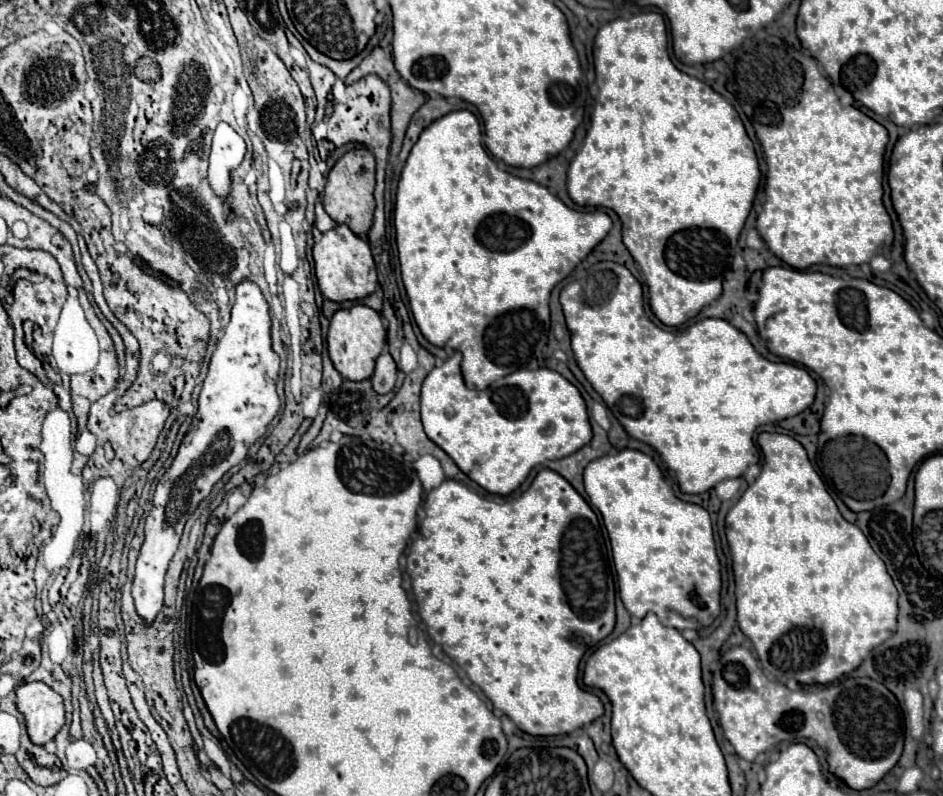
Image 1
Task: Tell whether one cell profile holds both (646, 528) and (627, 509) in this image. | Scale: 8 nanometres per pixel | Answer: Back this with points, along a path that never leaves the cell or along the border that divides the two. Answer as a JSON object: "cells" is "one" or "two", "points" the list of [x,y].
{"cells":"one","points":[[638,517]]}

